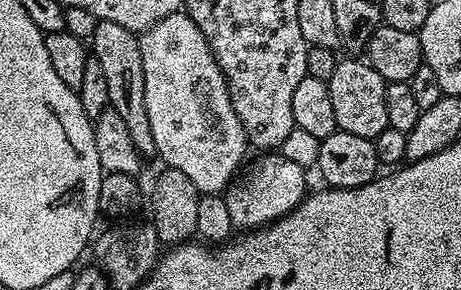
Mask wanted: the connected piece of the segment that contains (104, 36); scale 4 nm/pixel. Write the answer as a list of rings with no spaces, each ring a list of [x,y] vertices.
[[[99,22],[97,32],[89,40],[93,57],[101,60],[101,68],[105,77],[109,79],[110,109],[116,110],[125,119],[129,127],[129,136],[133,136],[133,144],[140,156],[154,155],[156,153],[153,133],[149,124],[149,115],[145,106],[145,75],[142,67],[140,35],[129,28],[121,28],[121,24],[112,22]]]

